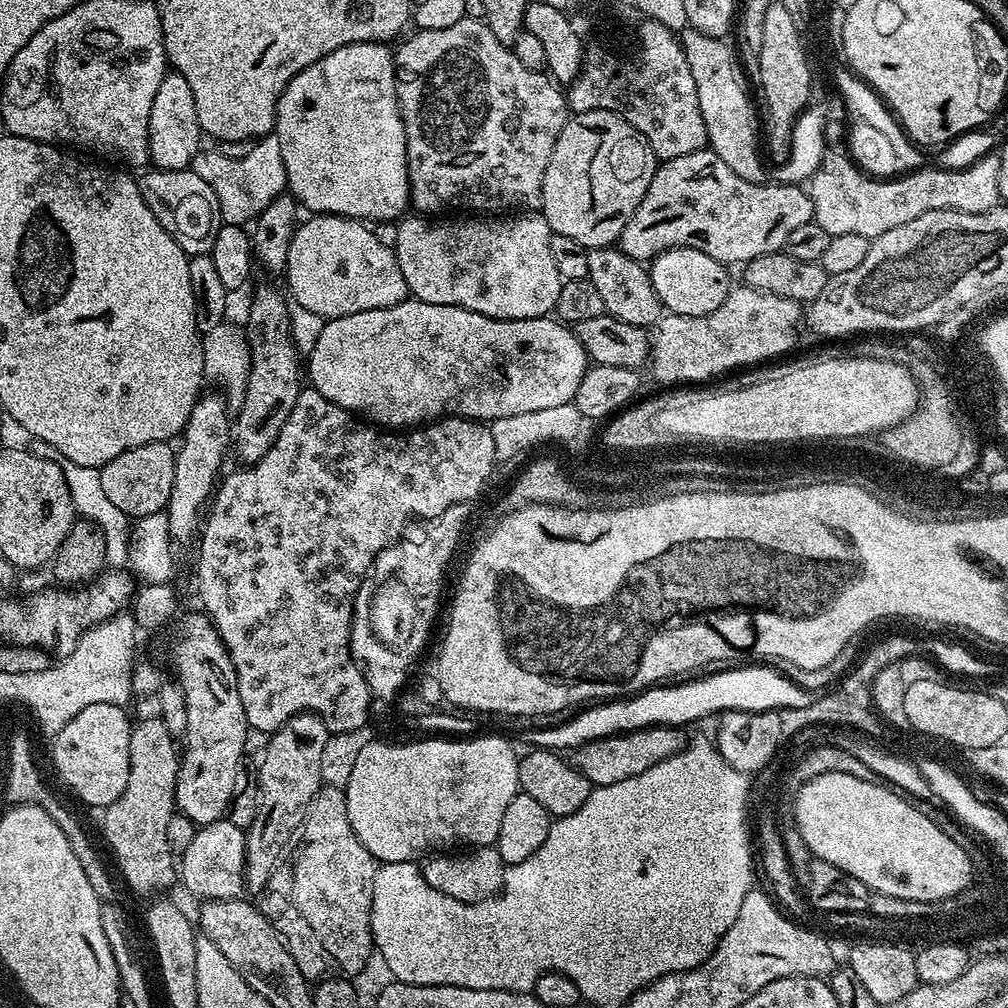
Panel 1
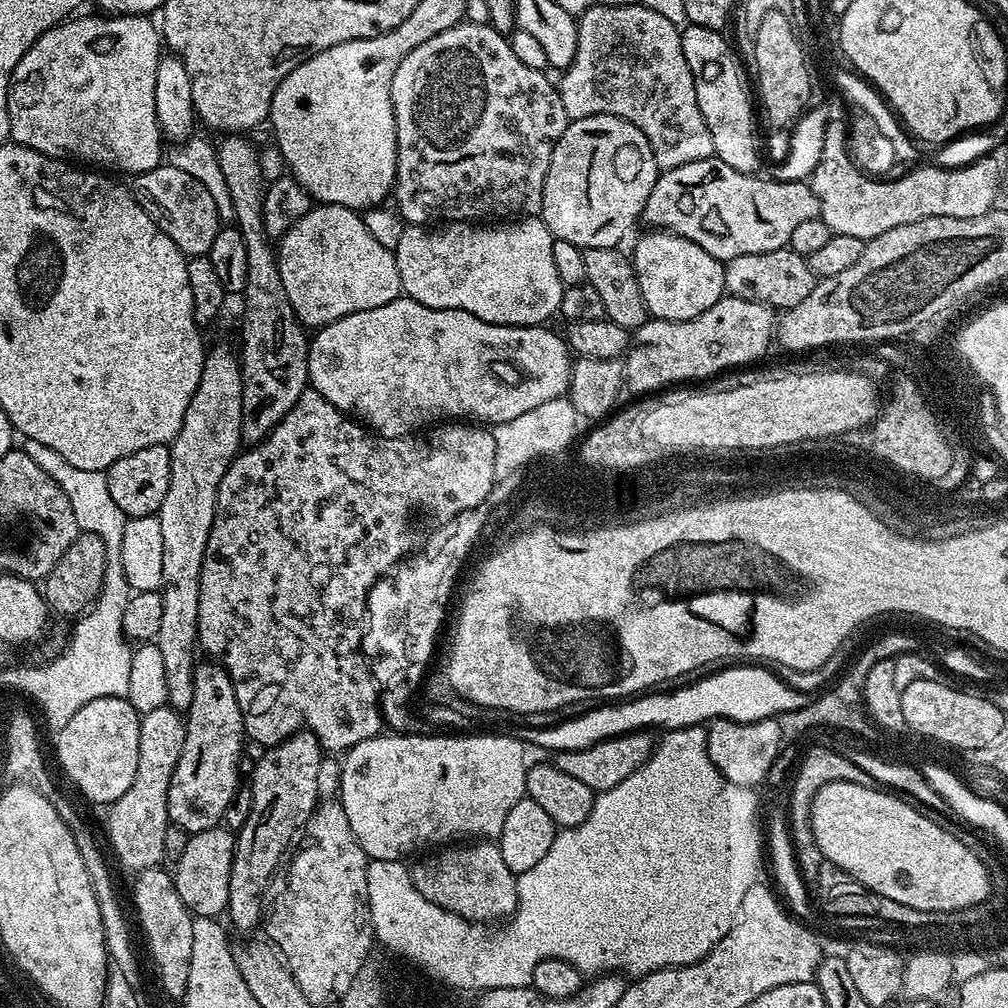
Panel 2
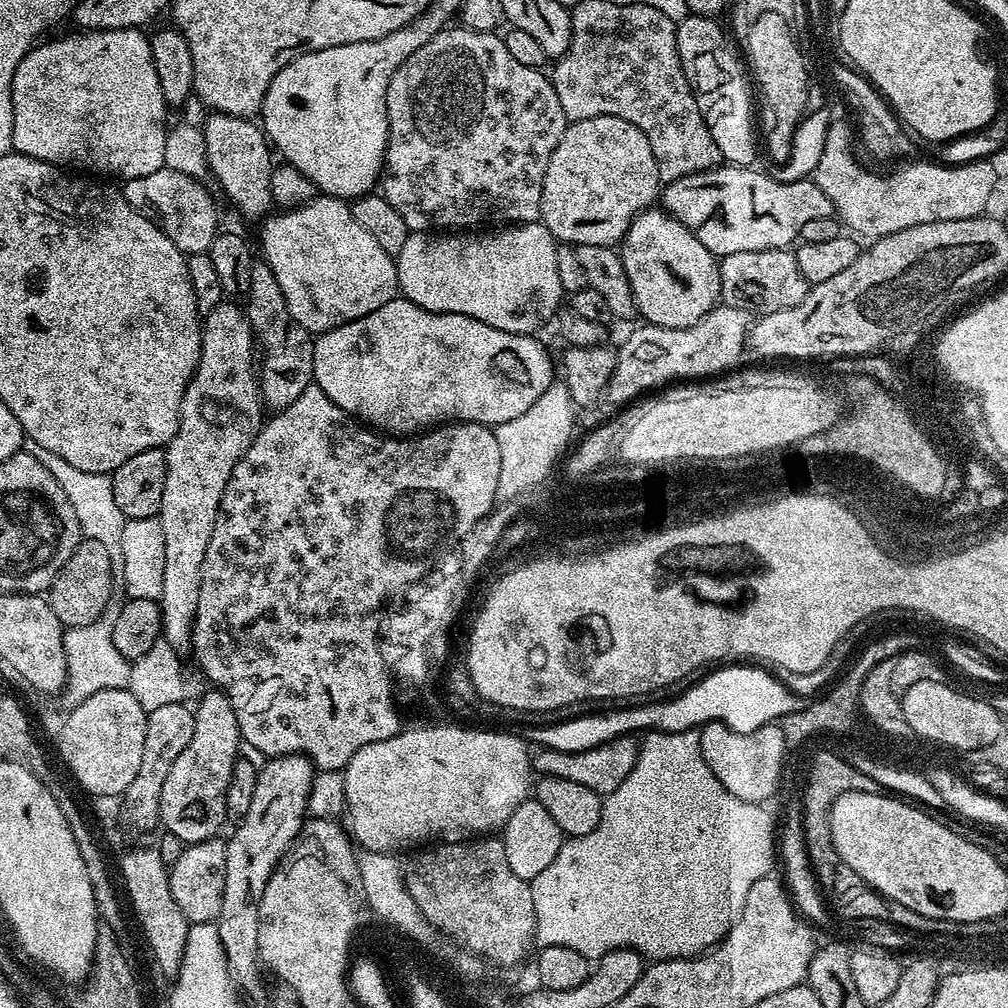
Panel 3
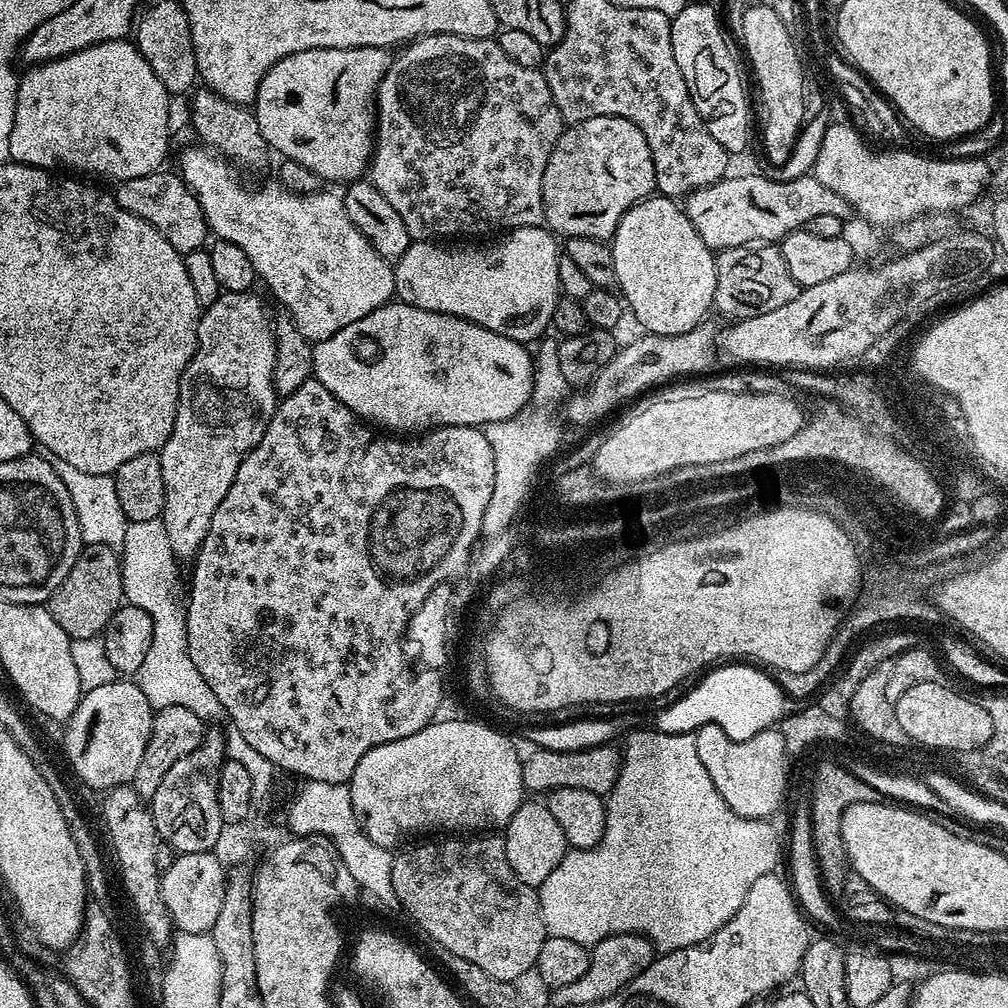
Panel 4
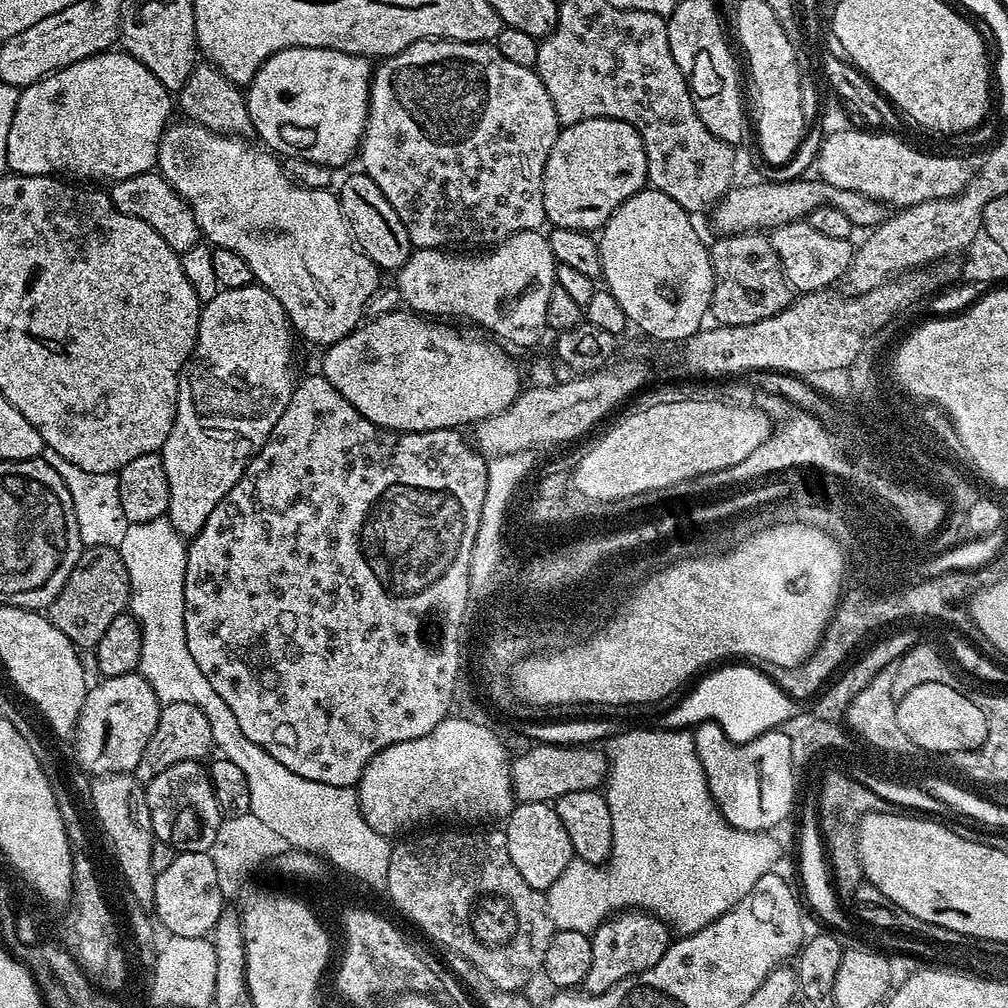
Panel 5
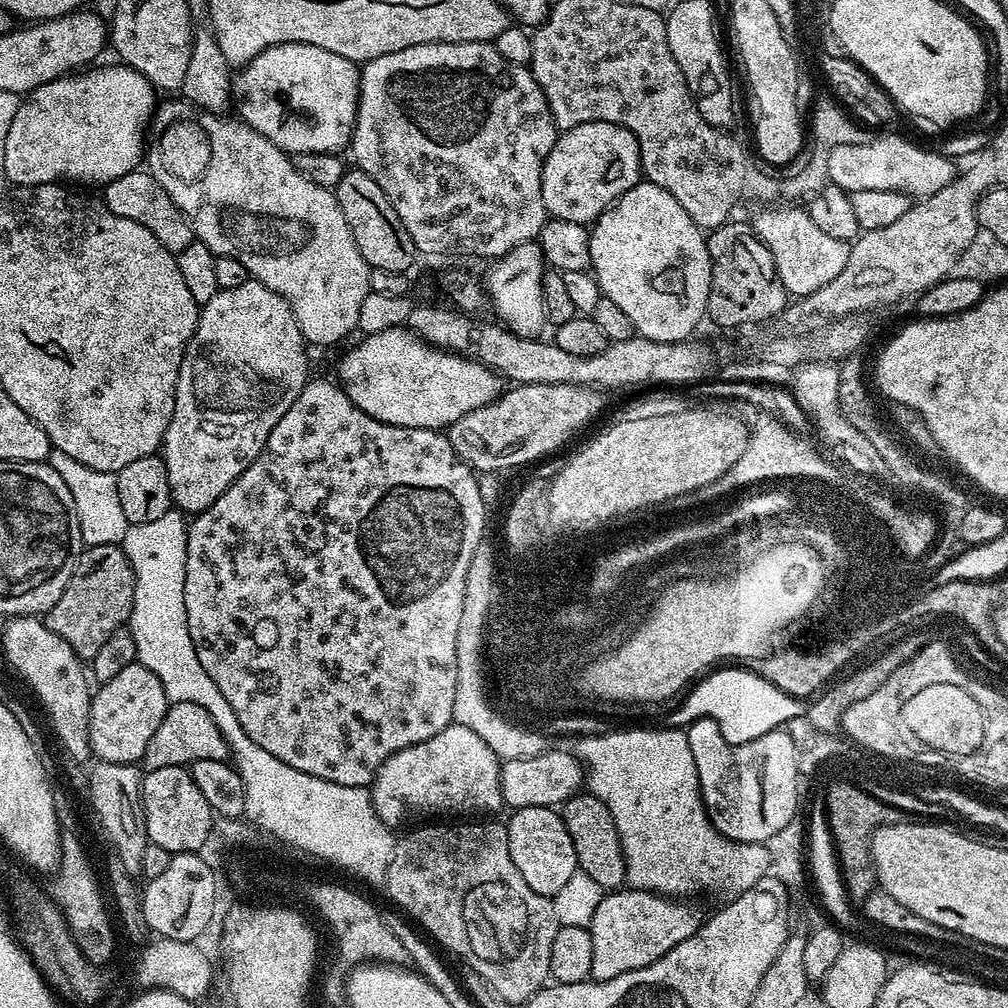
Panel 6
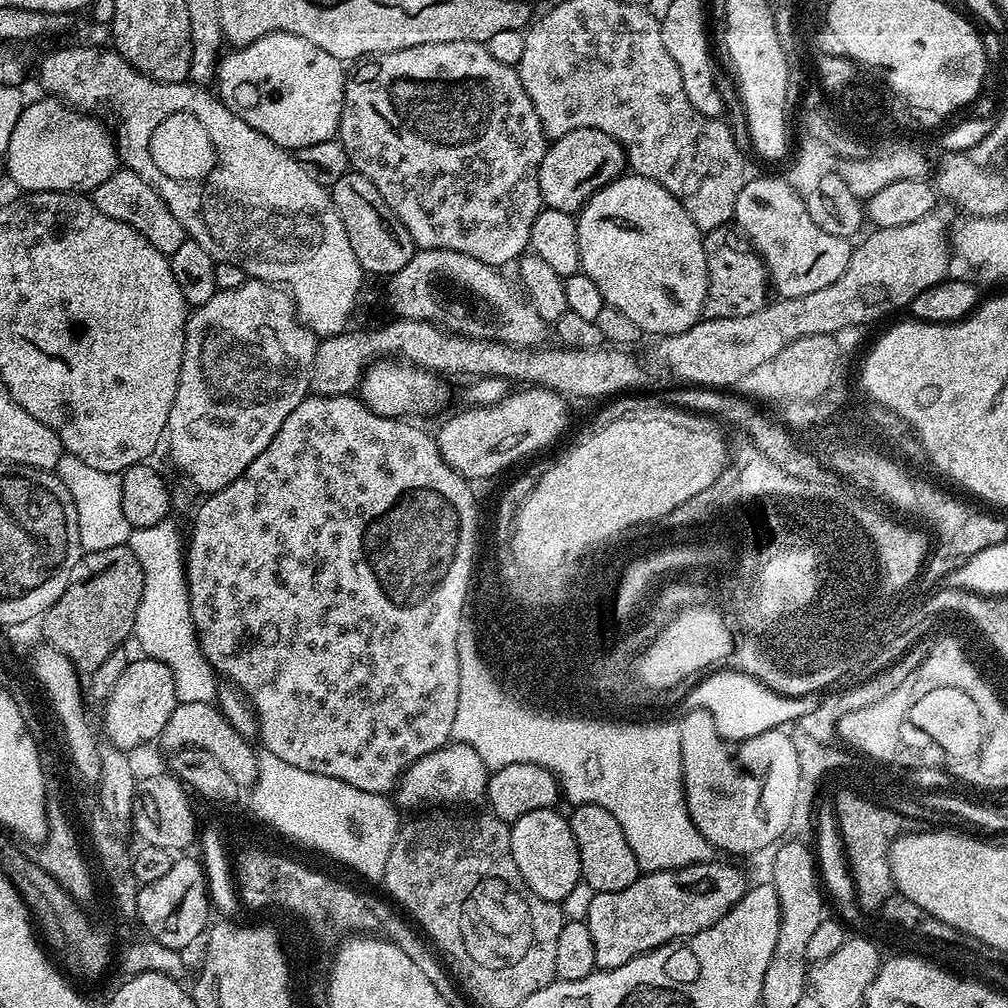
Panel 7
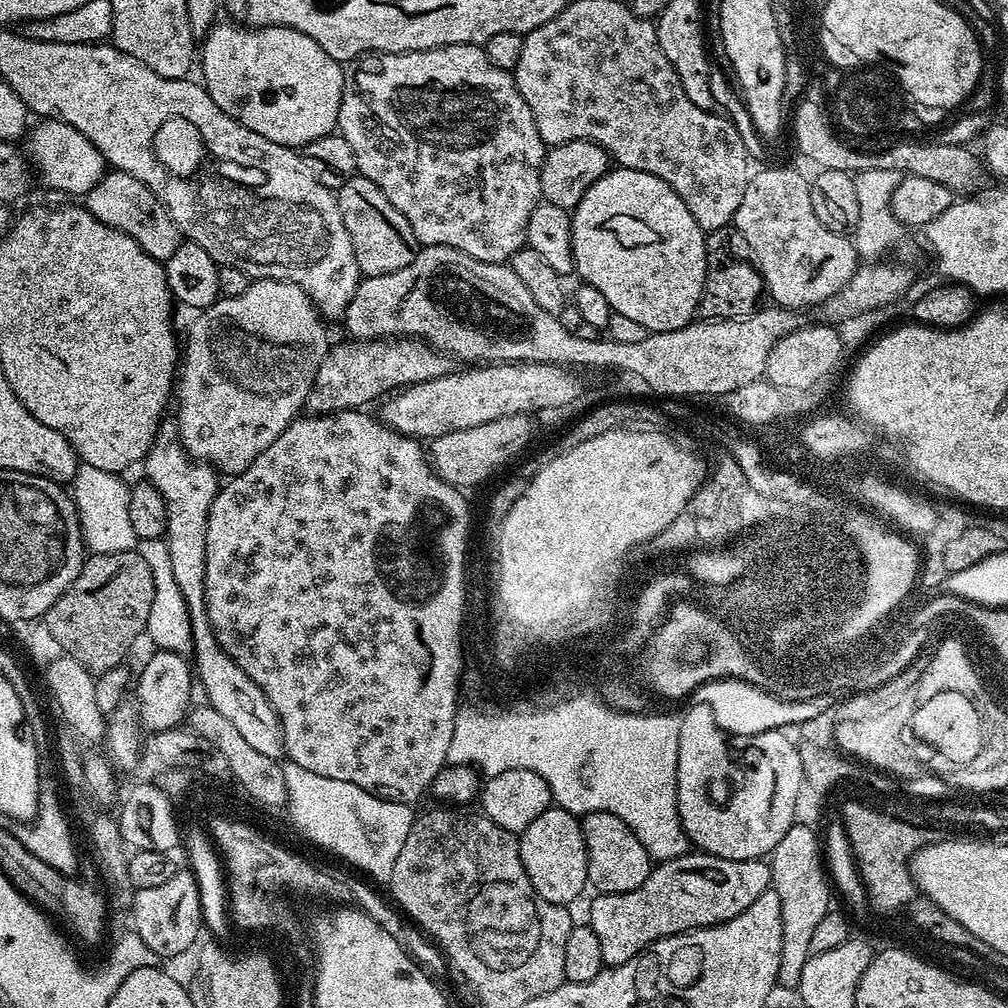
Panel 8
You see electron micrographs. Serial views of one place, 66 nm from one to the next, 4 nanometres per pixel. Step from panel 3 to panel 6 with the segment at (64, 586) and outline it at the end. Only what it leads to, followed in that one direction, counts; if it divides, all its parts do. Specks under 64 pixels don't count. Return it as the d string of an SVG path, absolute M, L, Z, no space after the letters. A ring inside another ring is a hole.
M120 544L85 547L70 574L70 582L66 582L66 590L62 590L58 602L54 602L54 606L43 617L44 624L54 630L54 634L58 634L58 638L62 638L62 642L66 642L66 646L70 646L81 661L91 662L107 640L127 625L134 606L135 581L134 570Z

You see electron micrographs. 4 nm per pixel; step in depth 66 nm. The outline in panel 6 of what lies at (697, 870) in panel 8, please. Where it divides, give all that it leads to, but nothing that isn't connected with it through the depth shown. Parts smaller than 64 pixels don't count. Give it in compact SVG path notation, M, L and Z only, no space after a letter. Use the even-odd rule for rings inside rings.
M631 886L601 895L592 922L587 927L594 942L591 979L599 982L618 978L618 974L640 970L642 966L650 966L650 962L658 962L662 954L674 950L678 942L686 942L686 938L695 934L701 923L699 910L684 898L662 896L658 892Z

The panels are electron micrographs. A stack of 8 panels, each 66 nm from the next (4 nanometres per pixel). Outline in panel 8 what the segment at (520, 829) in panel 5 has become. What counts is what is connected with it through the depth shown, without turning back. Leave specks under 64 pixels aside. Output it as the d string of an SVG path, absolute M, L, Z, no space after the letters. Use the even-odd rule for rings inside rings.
M564 806L542 810L542 814L538 814L538 818L534 818L534 822L530 822L530 826L526 826L526 830L518 836L522 866L526 866L526 874L534 890L538 890L546 902L565 906L571 905L571 900L578 899L584 888L589 887L586 842L580 820L572 812L575 811Z

